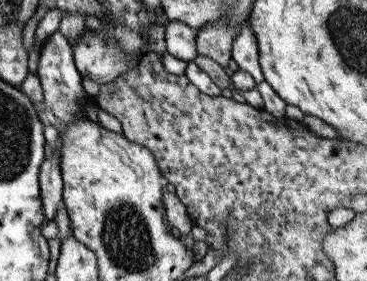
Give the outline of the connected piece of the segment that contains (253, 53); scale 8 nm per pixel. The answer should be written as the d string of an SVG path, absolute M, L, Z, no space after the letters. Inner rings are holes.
M248 18L245 23L240 24L239 31L235 34L232 44L232 59L236 61L239 69L254 77L256 85L264 80L259 63L259 44L257 44L253 30L248 25Z

